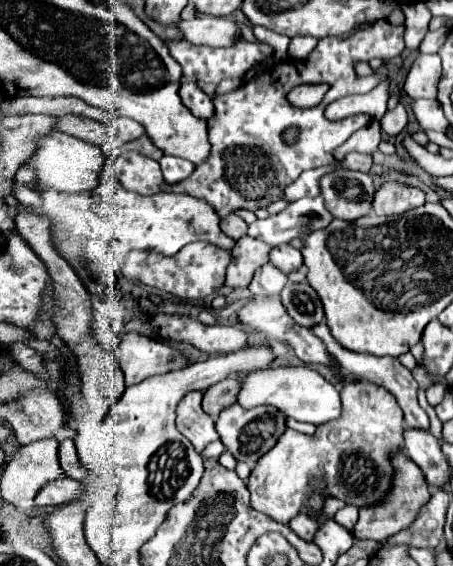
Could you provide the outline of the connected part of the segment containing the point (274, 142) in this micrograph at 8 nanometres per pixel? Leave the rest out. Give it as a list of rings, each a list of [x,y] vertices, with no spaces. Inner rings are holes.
[[[379,19],[377,23],[371,23],[363,29],[357,29],[353,31],[349,37],[345,39],[339,39],[339,37],[327,37],[327,39],[321,39],[317,43],[317,47],[305,57],[305,59],[289,59],[289,61],[283,61],[283,63],[277,63],[273,67],[269,67],[269,71],[263,72],[259,81],[252,83],[243,83],[239,89],[231,91],[231,93],[225,93],[225,95],[215,95],[213,97],[213,103],[215,103],[215,117],[209,119],[209,141],[211,141],[211,157],[207,159],[205,167],[207,169],[195,169],[187,179],[179,181],[179,183],[165,183],[163,175],[161,175],[161,169],[159,169],[159,163],[149,159],[149,157],[143,157],[135,151],[125,151],[121,153],[117,159],[115,159],[115,175],[117,179],[121,181],[121,185],[129,191],[135,191],[135,193],[143,193],[143,195],[151,195],[155,191],[171,191],[171,193],[187,193],[191,197],[197,197],[205,203],[209,203],[219,217],[225,217],[229,215],[231,211],[243,207],[243,209],[249,209],[249,211],[255,211],[255,209],[261,209],[261,207],[267,207],[269,203],[277,201],[283,197],[283,187],[287,187],[287,183],[293,183],[303,171],[307,169],[317,169],[317,167],[323,167],[323,165],[337,165],[335,157],[333,157],[333,151],[343,145],[355,131],[367,127],[371,123],[371,117],[369,115],[351,115],[351,117],[345,117],[341,121],[329,121],[325,117],[325,107],[335,101],[335,99],[341,99],[341,97],[347,97],[347,95],[355,95],[355,93],[369,93],[383,77],[381,75],[373,75],[373,77],[363,77],[359,79],[355,75],[355,63],[359,61],[369,61],[373,57],[397,57],[401,51],[405,49],[405,43],[403,43],[403,25],[391,25],[387,19]],[[301,83],[329,83],[329,91],[325,95],[325,99],[317,105],[317,107],[311,107],[311,109],[299,109],[299,107],[293,107],[289,101],[287,101],[287,95],[293,87],[301,85]],[[289,127],[297,127],[299,129],[299,139],[293,141],[293,143],[287,143],[283,139],[283,133],[285,129]]]

